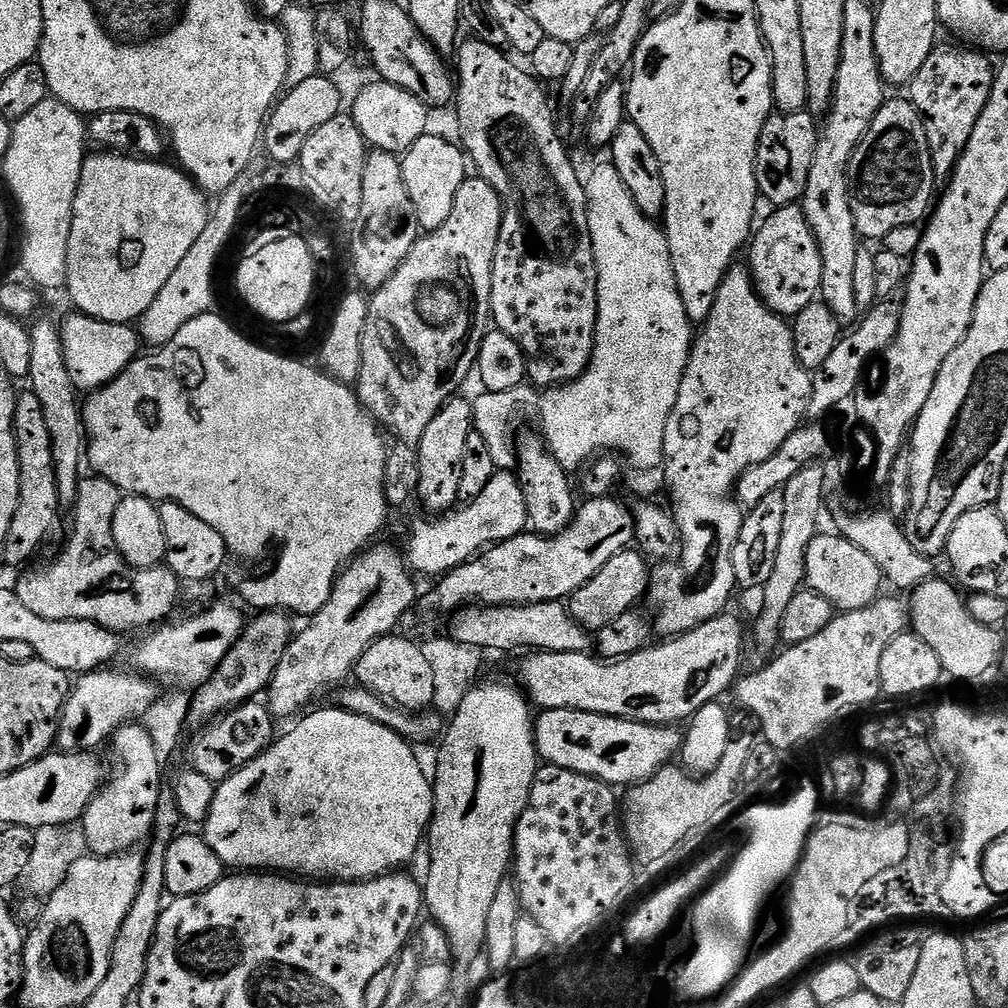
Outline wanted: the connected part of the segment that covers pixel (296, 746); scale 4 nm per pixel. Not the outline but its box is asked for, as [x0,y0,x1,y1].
[202,706,434,882]

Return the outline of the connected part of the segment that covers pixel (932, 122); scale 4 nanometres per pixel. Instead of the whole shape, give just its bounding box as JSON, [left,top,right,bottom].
[906,48,994,178]

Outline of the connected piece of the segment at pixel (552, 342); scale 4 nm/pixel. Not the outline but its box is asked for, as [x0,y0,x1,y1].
[454,38,598,390]

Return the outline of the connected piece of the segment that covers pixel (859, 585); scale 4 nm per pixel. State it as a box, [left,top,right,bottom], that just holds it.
[804,534,882,612]

